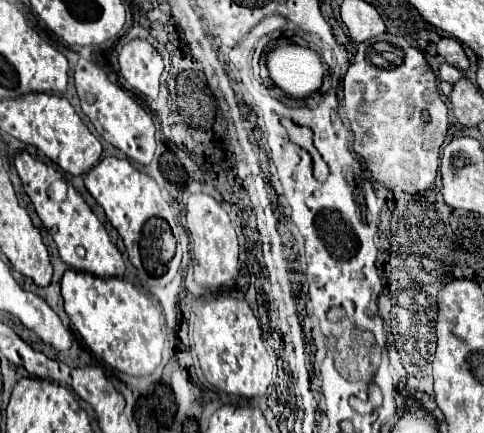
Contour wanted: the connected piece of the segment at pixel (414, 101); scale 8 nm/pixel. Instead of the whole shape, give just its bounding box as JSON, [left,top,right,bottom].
[344,32,448,192]

